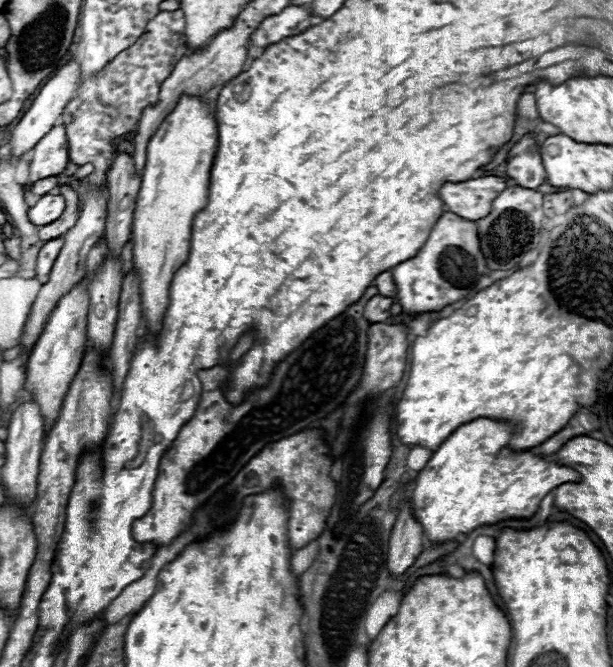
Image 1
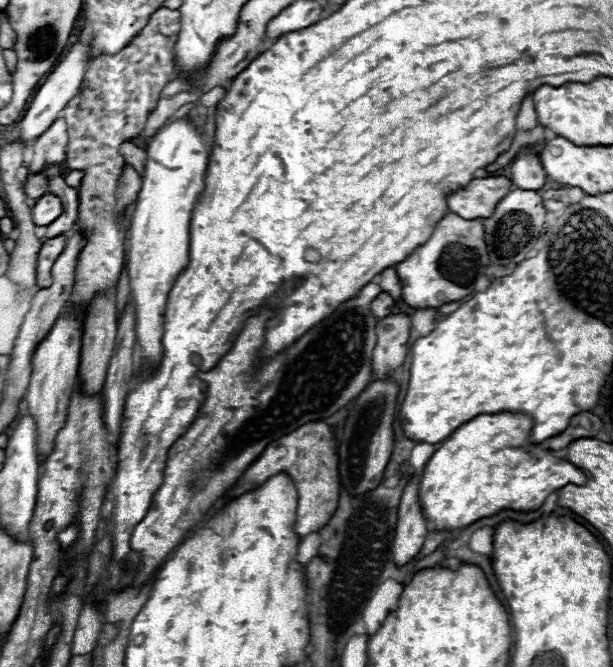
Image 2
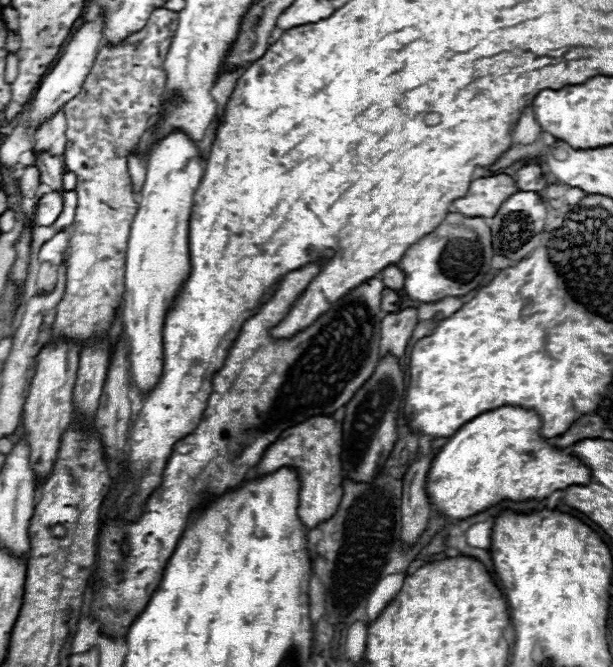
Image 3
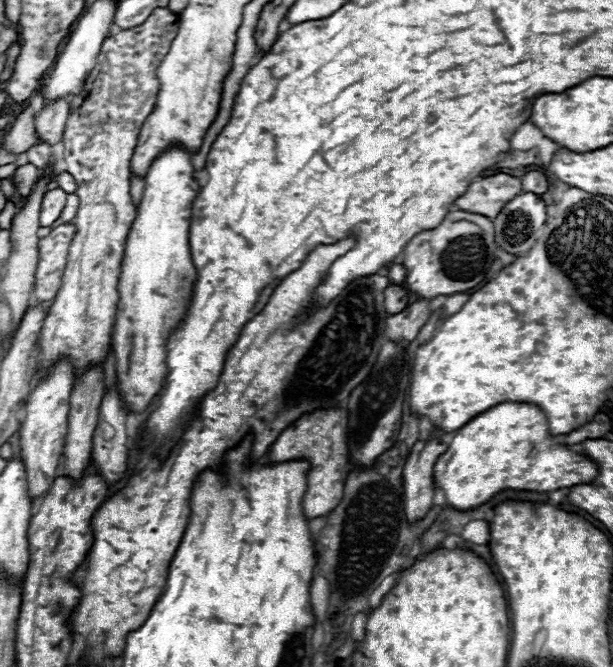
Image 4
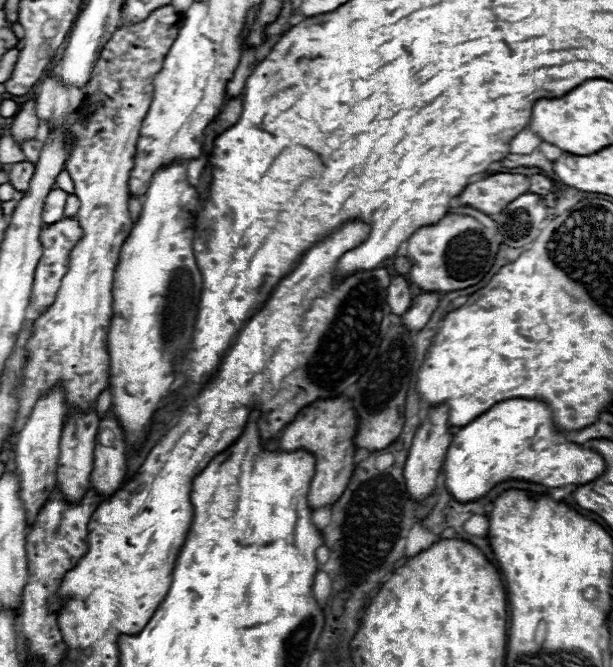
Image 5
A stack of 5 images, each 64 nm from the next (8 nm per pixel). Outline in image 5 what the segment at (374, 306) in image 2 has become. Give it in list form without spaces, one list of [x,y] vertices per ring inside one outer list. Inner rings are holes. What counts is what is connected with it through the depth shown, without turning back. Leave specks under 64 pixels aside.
[[[394,276],[390,280],[390,286],[388,286],[388,306],[390,306],[390,312],[392,314],[400,314],[400,312],[406,312],[410,302],[412,302],[412,296],[410,296],[410,284],[404,276]]]

